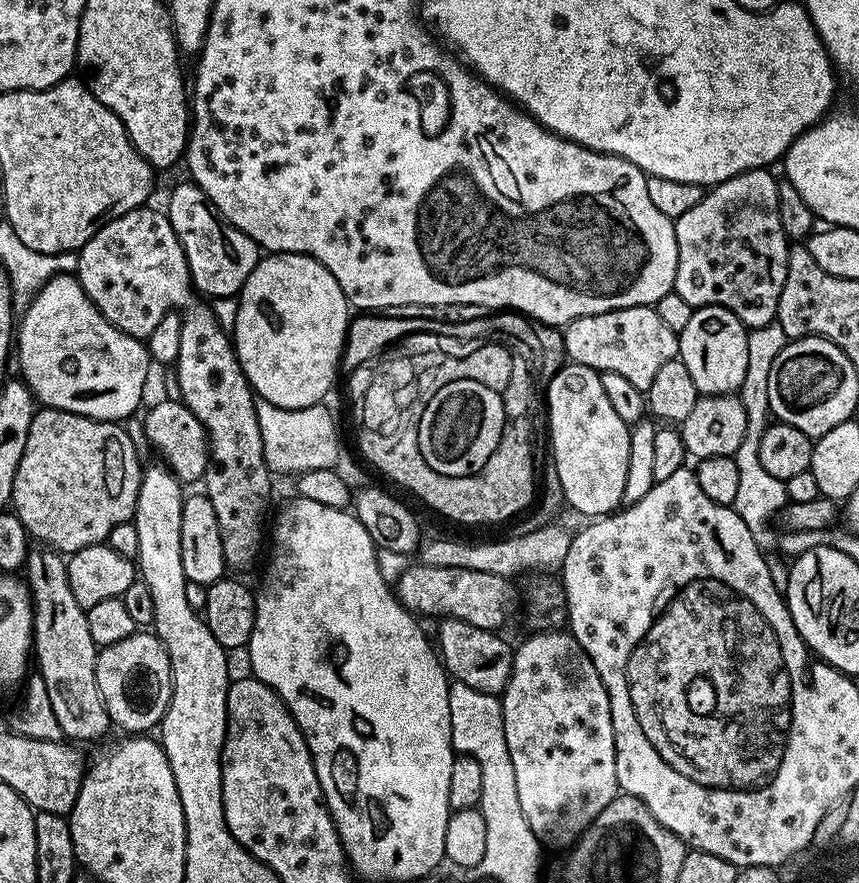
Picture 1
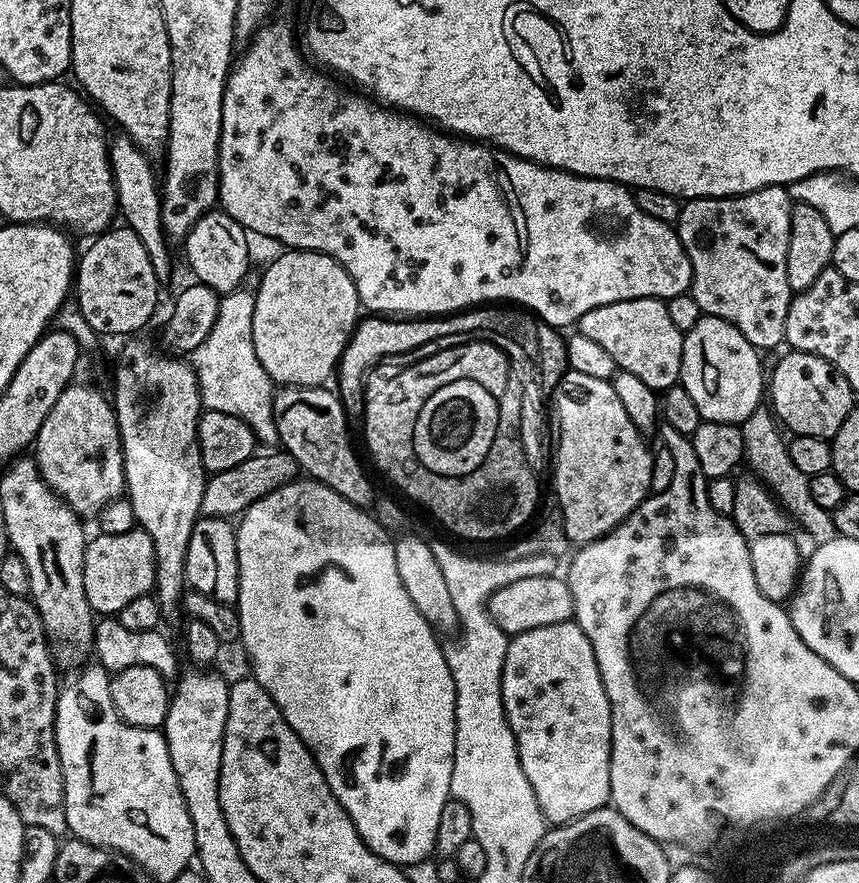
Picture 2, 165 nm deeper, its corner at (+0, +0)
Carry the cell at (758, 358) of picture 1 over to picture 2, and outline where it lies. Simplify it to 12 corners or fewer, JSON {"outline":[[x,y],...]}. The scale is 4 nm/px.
{"outline":[[771,407],[740,428],[744,460],[818,544],[838,535]]}

